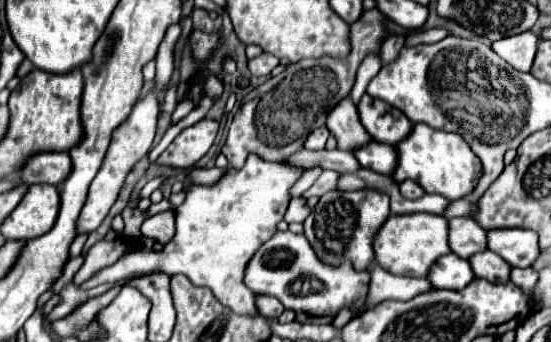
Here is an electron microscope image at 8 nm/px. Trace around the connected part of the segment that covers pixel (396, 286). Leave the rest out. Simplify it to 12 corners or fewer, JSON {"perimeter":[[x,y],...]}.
{"perimeter":[[371,265],[365,311],[381,301],[409,301],[431,281],[397,277]]}

